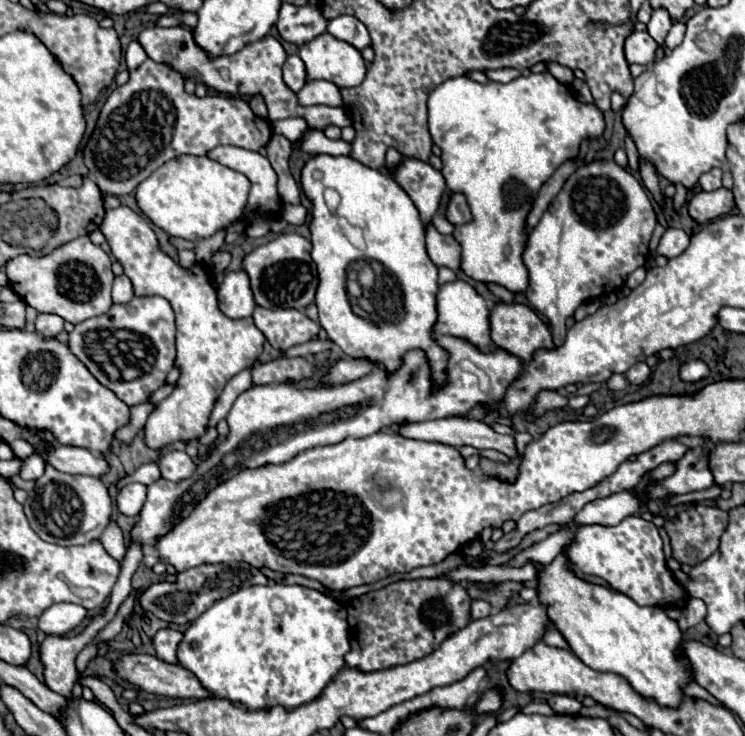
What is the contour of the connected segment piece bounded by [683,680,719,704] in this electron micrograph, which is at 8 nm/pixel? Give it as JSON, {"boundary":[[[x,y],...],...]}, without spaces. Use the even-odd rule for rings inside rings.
{"boundary":[[[691,680],[691,682],[689,682],[685,688],[683,688],[683,692],[685,692],[687,696],[697,696],[697,698],[709,700],[709,702],[713,702],[713,704],[719,704],[719,702],[717,702],[717,700],[715,700],[715,698],[713,698],[709,692],[707,692],[707,690],[703,690],[703,688],[701,688],[697,682],[693,682],[693,680]]]}

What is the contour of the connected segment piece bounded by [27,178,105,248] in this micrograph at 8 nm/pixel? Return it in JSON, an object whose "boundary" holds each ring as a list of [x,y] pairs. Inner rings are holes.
{"boundary":[[[85,178],[85,184],[79,190],[63,188],[63,186],[57,186],[57,184],[27,188],[27,198],[41,198],[41,200],[45,200],[47,206],[51,206],[57,212],[59,226],[57,226],[57,230],[55,230],[55,234],[51,238],[51,248],[61,246],[65,242],[71,242],[71,240],[79,238],[79,236],[87,236],[93,230],[97,230],[101,226],[101,222],[103,222],[103,216],[105,216],[103,196],[105,194],[99,190],[99,186],[91,178]]]}

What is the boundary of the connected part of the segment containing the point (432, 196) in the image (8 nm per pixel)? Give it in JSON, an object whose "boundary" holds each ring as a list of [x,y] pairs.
{"boundary":[[[405,158],[395,170],[395,180],[415,202],[423,225],[427,226],[427,222],[431,222],[433,214],[439,210],[443,192],[447,190],[443,174],[427,162]]]}

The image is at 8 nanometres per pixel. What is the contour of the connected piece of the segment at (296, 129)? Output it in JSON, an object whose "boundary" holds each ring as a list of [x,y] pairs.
{"boundary":[[[287,118],[285,122],[273,122],[273,132],[285,136],[287,140],[297,140],[307,130],[307,122],[303,118]]]}

